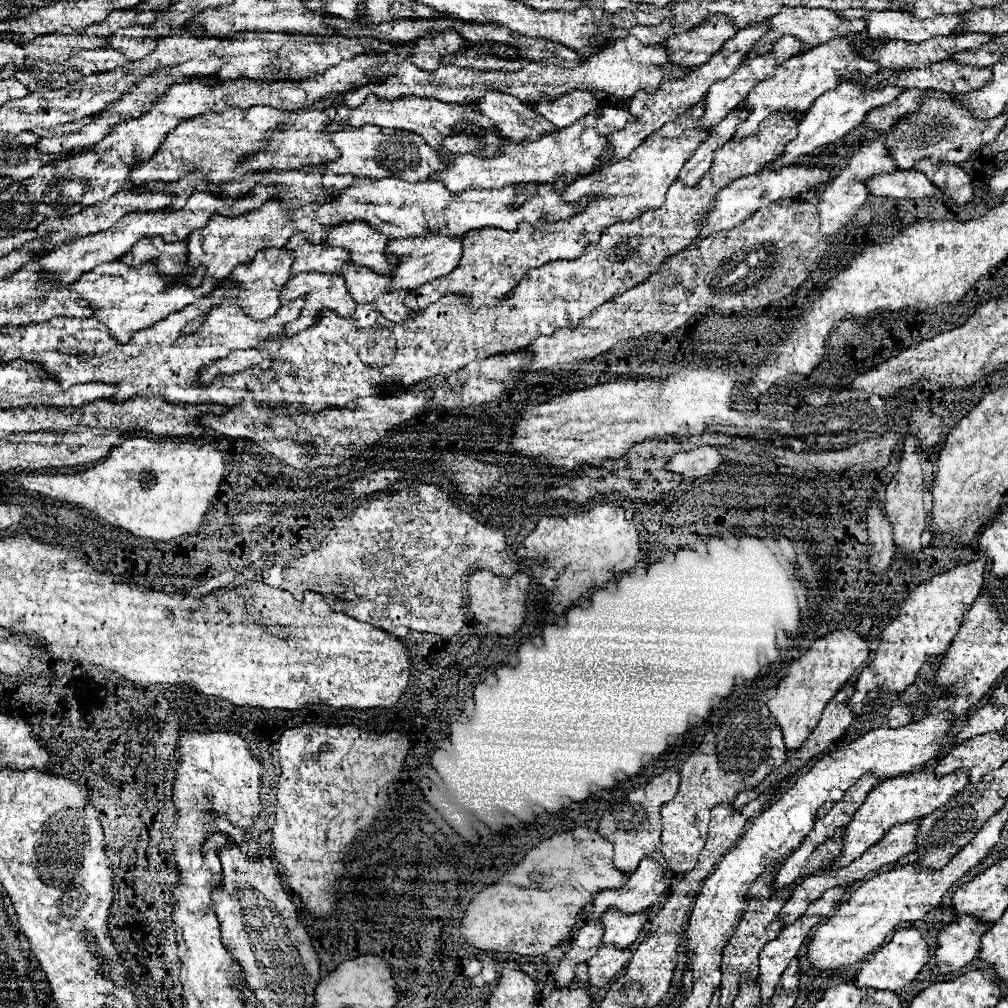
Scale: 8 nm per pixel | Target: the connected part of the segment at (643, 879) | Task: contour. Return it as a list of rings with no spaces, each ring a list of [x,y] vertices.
[[[644,858],[638,870],[628,876],[624,888],[602,890],[596,894],[588,918],[600,920],[600,916],[608,908],[616,908],[628,914],[642,912],[650,908],[666,890],[668,886],[666,886],[662,866],[654,858]]]

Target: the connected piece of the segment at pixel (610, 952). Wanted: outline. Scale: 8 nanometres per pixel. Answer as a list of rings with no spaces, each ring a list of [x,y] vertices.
[[[600,946],[596,956],[588,960],[588,986],[590,990],[600,990],[606,986],[630,960],[630,950],[616,946]]]

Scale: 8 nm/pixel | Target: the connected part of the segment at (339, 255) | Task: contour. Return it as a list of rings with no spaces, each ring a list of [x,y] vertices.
[[[302,232],[294,234],[286,244],[286,248],[296,252],[296,260],[292,264],[294,274],[310,272],[310,270],[340,274],[340,268],[352,262],[348,252],[344,252],[344,248],[336,248],[330,244],[312,244],[306,240]]]

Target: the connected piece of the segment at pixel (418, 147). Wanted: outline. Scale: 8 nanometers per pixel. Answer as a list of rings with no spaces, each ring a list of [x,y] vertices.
[[[338,126],[332,134],[332,144],[340,148],[340,160],[332,160],[332,164],[322,164],[322,180],[328,192],[348,188],[356,178],[402,178],[406,182],[424,182],[428,176],[440,168],[444,168],[442,158],[434,148],[428,148],[422,136],[414,132],[396,132],[380,126],[364,126],[364,128],[348,128]]]

